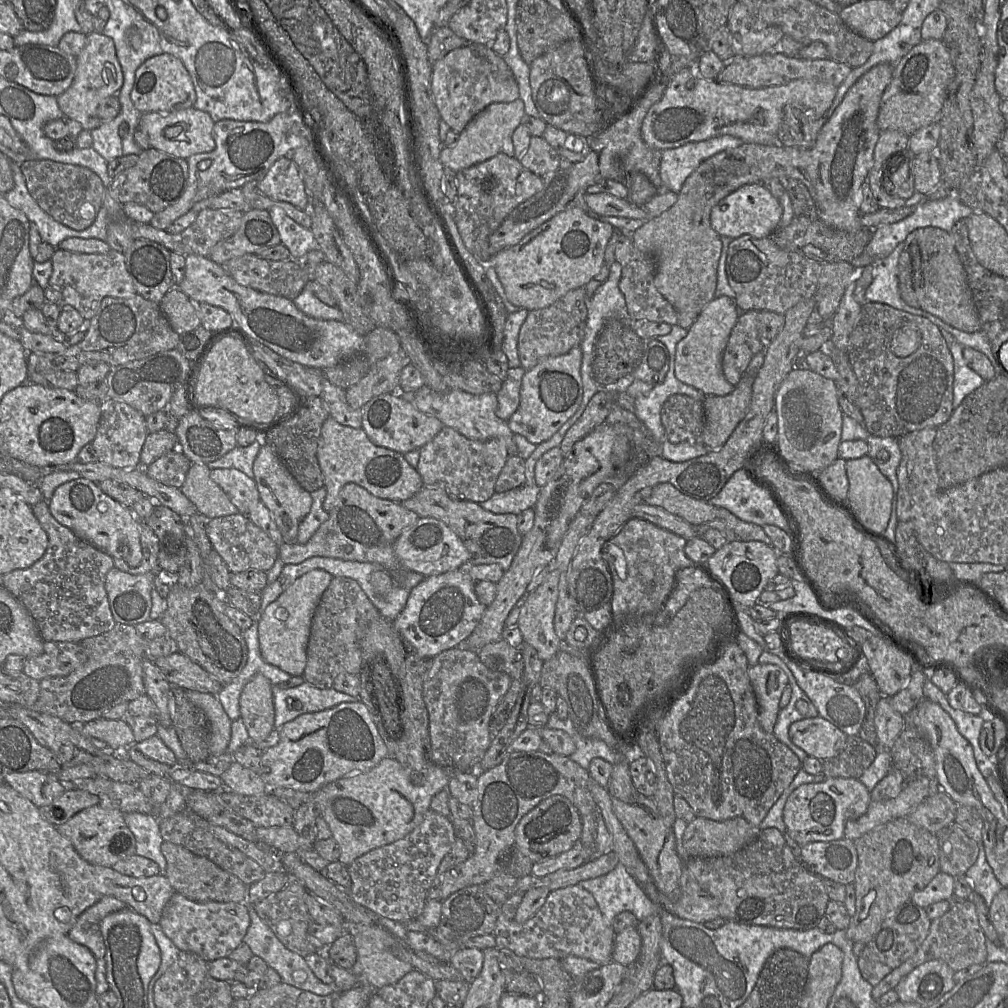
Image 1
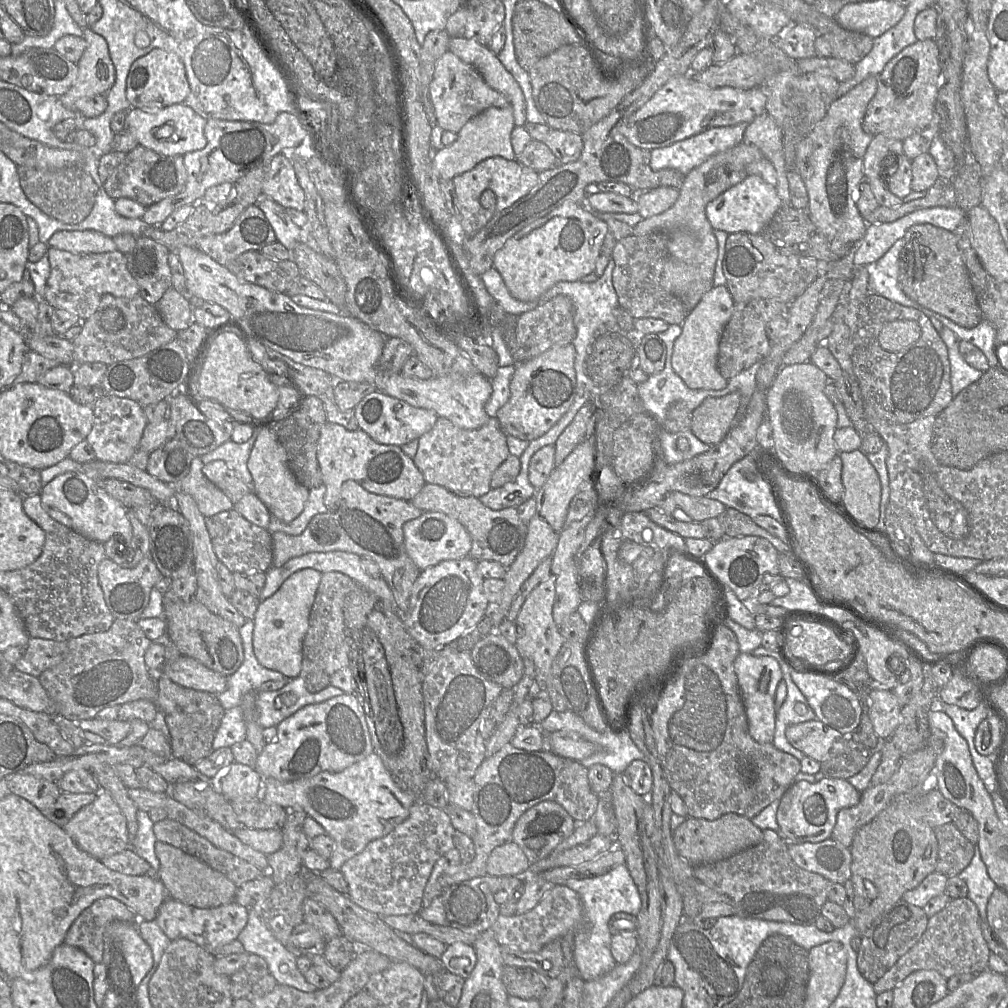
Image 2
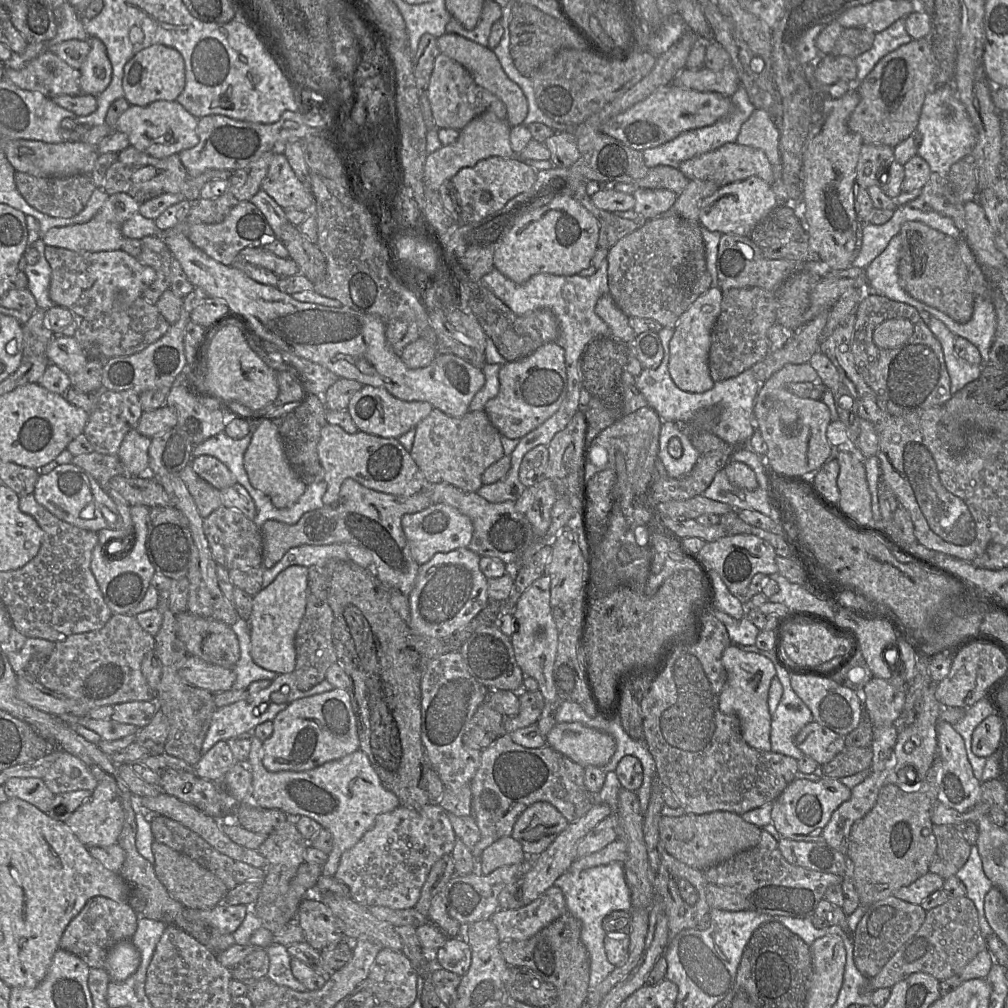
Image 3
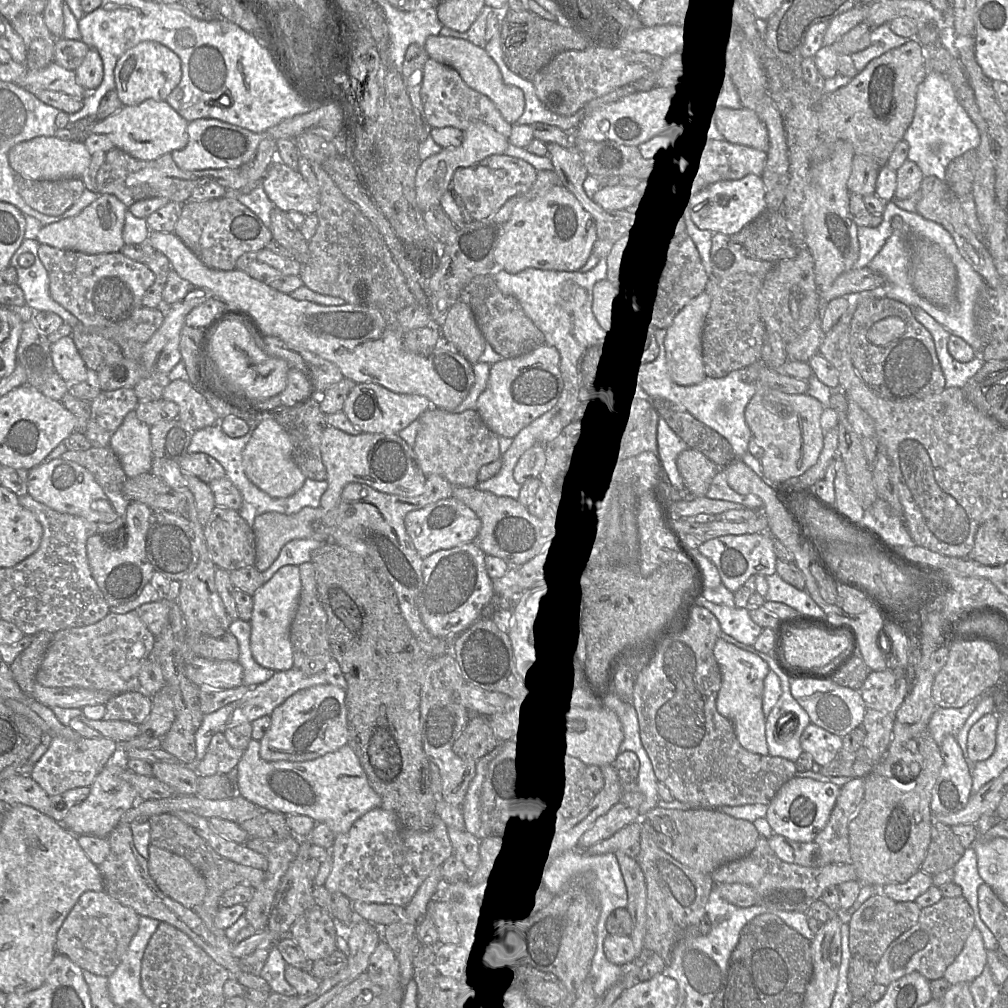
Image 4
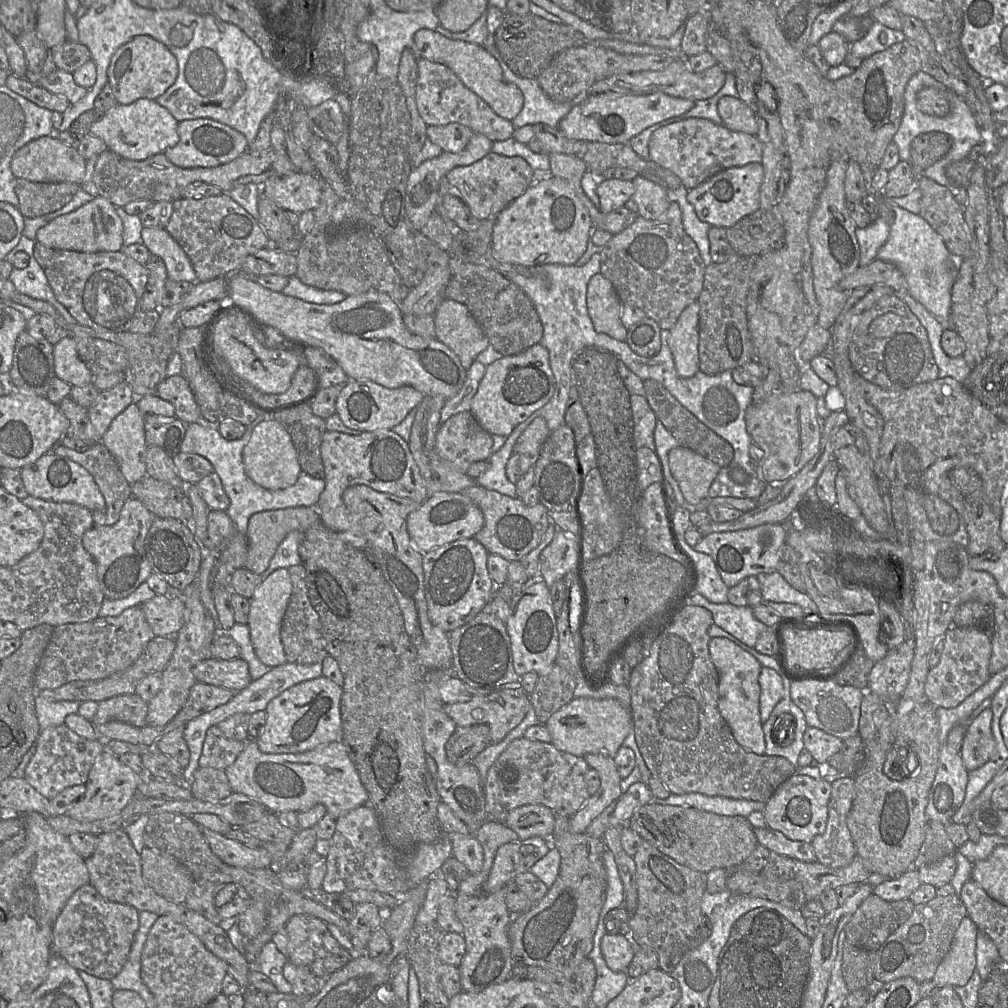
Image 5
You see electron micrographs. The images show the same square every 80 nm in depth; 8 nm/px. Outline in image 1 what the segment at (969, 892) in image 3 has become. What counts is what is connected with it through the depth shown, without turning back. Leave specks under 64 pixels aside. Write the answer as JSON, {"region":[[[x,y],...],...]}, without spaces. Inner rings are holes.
{"region":[[[978,843],[979,853],[975,863],[964,874],[970,882],[973,893],[980,895],[987,906],[990,906],[993,897],[1002,888],[987,862],[984,846]]]}

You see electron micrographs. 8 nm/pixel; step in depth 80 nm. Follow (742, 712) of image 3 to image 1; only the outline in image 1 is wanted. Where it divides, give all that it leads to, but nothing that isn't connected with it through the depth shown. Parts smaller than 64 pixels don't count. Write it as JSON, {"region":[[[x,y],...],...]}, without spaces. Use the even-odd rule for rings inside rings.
{"region":[[[760,663],[749,666],[748,676],[758,705],[758,721],[764,731],[773,733],[788,677],[779,666]]]}

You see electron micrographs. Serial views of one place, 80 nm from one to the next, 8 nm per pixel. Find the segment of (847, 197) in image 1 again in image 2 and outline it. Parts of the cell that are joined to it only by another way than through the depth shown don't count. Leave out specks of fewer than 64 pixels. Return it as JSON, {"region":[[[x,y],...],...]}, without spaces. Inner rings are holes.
{"region":[[[869,76],[849,90],[845,95],[836,98],[828,105],[825,117],[800,141],[796,148],[796,166],[806,186],[809,203],[807,214],[817,230],[828,242],[835,258],[851,256],[860,240],[864,237],[867,224],[857,208],[856,199],[859,185],[865,180],[863,160],[866,150],[873,139],[863,130],[863,119],[867,106],[877,90],[877,76]],[[744,141],[713,156],[692,169],[684,178],[676,202],[666,211],[643,218],[633,227],[634,236],[664,233],[668,236],[667,259],[660,275],[661,287],[680,300],[686,314],[713,287],[718,243],[705,214],[706,205],[748,175],[746,167],[765,158],[762,152]]]}

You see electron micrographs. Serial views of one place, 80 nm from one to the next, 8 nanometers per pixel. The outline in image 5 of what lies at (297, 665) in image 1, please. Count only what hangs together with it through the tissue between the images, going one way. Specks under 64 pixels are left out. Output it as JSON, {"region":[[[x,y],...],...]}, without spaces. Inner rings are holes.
{"region":[[[278,568],[259,584],[250,598],[248,625],[250,638],[259,660],[275,667],[287,662],[281,641],[281,625],[292,593],[292,582],[287,568]]]}

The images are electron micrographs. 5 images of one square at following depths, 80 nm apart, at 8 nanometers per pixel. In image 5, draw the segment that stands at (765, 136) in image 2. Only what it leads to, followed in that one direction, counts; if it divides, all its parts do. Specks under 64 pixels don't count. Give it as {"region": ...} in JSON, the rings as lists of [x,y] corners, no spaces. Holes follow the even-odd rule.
{"region":[[[732,96],[721,97],[717,104],[717,110],[727,129],[756,136],[758,124],[754,112],[740,99]]]}

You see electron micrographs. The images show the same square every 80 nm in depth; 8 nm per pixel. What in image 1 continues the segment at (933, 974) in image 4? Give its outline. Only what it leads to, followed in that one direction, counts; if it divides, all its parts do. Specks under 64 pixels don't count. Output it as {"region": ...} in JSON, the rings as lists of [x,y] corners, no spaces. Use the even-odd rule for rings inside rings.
{"region":[[[968,898],[951,905],[944,915],[931,921],[929,933],[915,954],[874,986],[872,997],[878,1005],[878,1000],[882,995],[894,990],[902,978],[925,962],[941,960],[955,972],[973,964],[985,964],[987,963],[986,957],[986,937],[978,923],[976,907],[972,900]]]}

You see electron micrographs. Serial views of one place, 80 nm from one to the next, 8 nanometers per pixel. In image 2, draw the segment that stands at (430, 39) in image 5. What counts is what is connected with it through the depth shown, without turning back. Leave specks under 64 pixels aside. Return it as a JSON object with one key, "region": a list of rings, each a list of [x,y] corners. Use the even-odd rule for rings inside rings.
{"region":[[[451,37],[449,51],[473,66],[491,88],[508,98],[513,108],[515,126],[525,125],[526,104],[523,92],[513,75],[488,46],[472,39]]]}

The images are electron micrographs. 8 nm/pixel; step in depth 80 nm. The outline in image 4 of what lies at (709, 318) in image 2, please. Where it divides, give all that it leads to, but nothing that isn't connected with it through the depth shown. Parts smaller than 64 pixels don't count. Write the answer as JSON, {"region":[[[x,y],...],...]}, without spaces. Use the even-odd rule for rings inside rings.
{"region":[[[705,292],[701,293],[682,309],[673,325],[668,329],[667,343],[670,355],[670,376],[679,386],[696,385],[707,377],[702,359],[702,332],[710,304],[709,295]]]}

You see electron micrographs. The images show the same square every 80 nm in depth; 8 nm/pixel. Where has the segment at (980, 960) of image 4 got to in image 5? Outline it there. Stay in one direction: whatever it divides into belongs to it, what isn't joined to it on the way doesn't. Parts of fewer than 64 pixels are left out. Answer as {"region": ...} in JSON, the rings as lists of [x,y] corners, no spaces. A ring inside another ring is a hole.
{"region":[[[966,915],[957,928],[950,949],[938,965],[932,982],[937,988],[965,986],[976,967],[978,928]]]}

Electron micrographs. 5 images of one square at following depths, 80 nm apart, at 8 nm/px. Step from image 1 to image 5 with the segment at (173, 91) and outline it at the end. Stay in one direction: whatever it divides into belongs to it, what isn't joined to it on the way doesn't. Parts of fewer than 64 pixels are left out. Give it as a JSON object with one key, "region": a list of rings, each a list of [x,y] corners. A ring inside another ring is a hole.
{"region":[[[138,35],[121,45],[111,57],[107,71],[108,84],[121,105],[142,98],[155,100],[174,84],[178,71],[176,57],[163,43],[148,35]]]}

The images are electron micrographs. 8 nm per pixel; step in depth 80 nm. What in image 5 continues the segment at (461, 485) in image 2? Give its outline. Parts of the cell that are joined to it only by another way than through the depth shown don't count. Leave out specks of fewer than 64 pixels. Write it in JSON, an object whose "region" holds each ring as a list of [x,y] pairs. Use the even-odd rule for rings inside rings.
{"region":[[[470,411],[451,416],[440,424],[436,433],[436,451],[440,459],[464,474],[472,463],[488,460],[492,447],[492,435],[479,425]]]}

